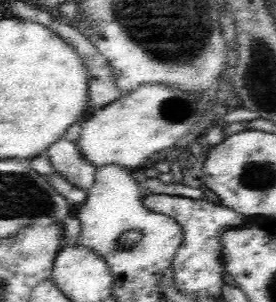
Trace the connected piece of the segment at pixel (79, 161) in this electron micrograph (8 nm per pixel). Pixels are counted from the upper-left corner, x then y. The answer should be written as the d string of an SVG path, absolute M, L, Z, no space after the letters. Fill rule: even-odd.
M59 139L55 145L47 147L45 157L49 157L49 161L53 163L53 167L73 185L87 189L95 183L95 173L97 167L93 163L89 163L81 149L77 147L77 143L71 143L69 139Z

